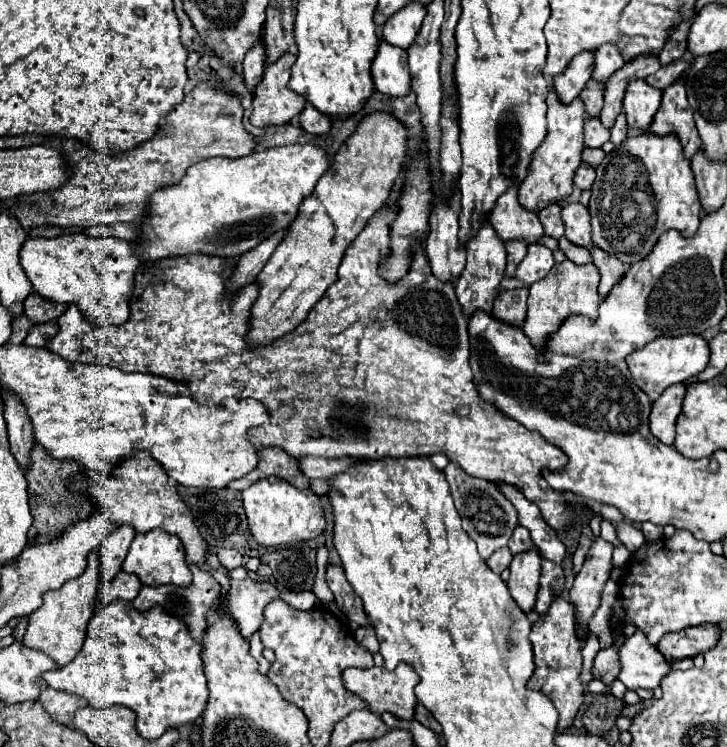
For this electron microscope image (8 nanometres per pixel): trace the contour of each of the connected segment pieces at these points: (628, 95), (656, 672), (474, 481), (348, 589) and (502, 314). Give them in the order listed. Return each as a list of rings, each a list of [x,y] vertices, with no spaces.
[[[631,81],[623,97],[623,113],[627,115],[627,125],[633,129],[647,131],[653,115],[661,105],[661,91],[651,87],[647,81]]]
[[[637,631],[633,637],[625,639],[623,645],[619,647],[619,663],[621,663],[621,669],[619,669],[617,679],[619,679],[627,689],[633,689],[633,691],[635,691],[635,689],[641,689],[641,687],[645,687],[645,689],[655,689],[655,687],[661,683],[663,675],[669,673],[669,661],[667,661],[663,655],[659,655],[657,647],[653,647],[653,645],[645,639],[645,635],[641,635],[639,631]]]
[[[449,463],[445,467],[445,475],[447,475],[447,481],[451,485],[451,495],[455,499],[455,509],[461,515],[463,529],[477,543],[479,555],[483,559],[489,559],[489,555],[493,551],[507,545],[515,527],[519,525],[517,509],[505,499],[505,495],[501,495],[501,491],[493,483],[465,475],[465,471],[461,471],[461,467],[457,467],[457,463]]]
[[[327,565],[327,585],[335,595],[335,603],[341,609],[341,613],[345,617],[349,617],[351,621],[359,623],[359,625],[367,625],[367,615],[363,611],[363,603],[361,599],[355,595],[353,587],[349,585],[345,571],[341,565]]]
[[[525,287],[501,291],[495,303],[495,309],[493,309],[493,317],[513,327],[523,327],[523,321],[527,315],[527,295],[529,293]]]

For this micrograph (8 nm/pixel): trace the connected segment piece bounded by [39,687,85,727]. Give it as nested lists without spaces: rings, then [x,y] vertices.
[[[47,687],[39,695],[39,703],[51,715],[53,721],[57,721],[59,725],[65,725],[65,727],[71,727],[75,711],[85,707],[85,701],[81,697],[69,695],[69,693],[63,693],[63,691],[55,691],[51,687]]]

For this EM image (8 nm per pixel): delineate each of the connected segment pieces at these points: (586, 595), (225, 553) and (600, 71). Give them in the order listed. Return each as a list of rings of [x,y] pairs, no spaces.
[[[597,537],[589,547],[589,551],[585,555],[583,569],[575,577],[573,589],[569,593],[583,631],[587,629],[589,617],[593,617],[593,613],[599,607],[601,591],[605,587],[605,581],[609,579],[611,569],[613,569],[611,553],[613,553],[613,545],[603,541],[601,537]]]
[[[217,549],[217,557],[219,557],[221,565],[225,565],[227,571],[243,565],[243,557],[235,549]]]
[[[601,45],[595,53],[595,69],[593,69],[593,79],[599,83],[605,83],[617,69],[623,67],[621,53],[613,45]]]

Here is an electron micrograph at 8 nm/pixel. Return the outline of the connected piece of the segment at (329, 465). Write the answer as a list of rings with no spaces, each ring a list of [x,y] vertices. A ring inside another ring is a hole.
[[[299,457],[299,469],[305,477],[309,479],[329,479],[341,471],[345,471],[347,467],[359,463],[357,459],[351,457],[341,457],[341,459],[327,459],[327,457]]]

